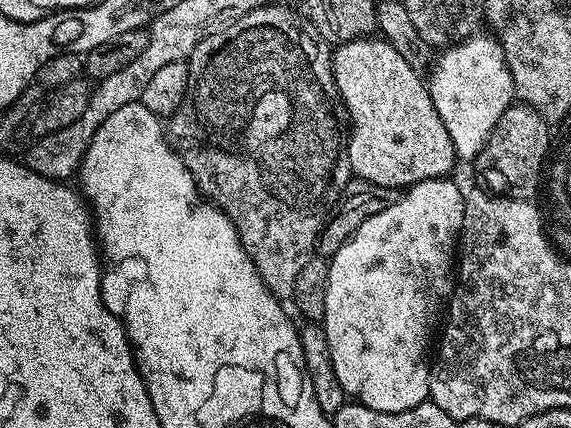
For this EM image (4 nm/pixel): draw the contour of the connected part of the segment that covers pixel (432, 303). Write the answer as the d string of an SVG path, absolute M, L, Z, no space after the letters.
M432 178L417 182L408 187L398 197L391 208L383 208L375 216L363 220L356 232L348 238L329 259L329 275L327 276L327 300L325 301L325 316L323 325L327 336L327 348L331 352L331 368L335 368L335 380L345 395L352 401L360 402L362 406L371 408L375 412L407 412L418 406L429 397L429 367L431 365L431 346L429 337L433 334L433 325L437 322L437 313L442 313L447 299L452 295L455 285L455 247L461 237L461 225L465 215L465 194L463 190L451 181L451 178Z

